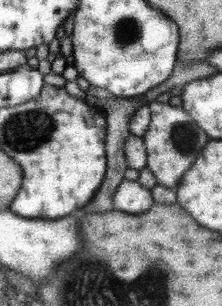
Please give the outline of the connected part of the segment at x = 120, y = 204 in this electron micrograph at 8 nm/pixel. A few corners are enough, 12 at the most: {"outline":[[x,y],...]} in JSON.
{"outline":[[123,178],[113,205],[133,215],[153,205],[149,188]]}

